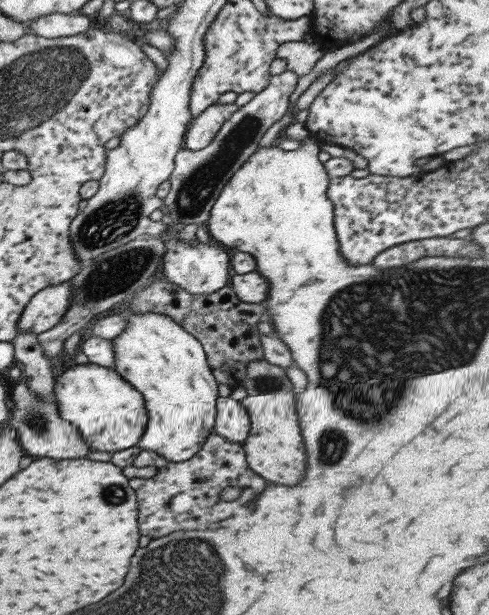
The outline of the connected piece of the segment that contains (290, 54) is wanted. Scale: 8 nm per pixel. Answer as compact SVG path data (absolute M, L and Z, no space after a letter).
M283 42L276 48L275 58L283 58L286 61L286 70L295 72L300 77L308 73L325 52L326 48L316 42Z

